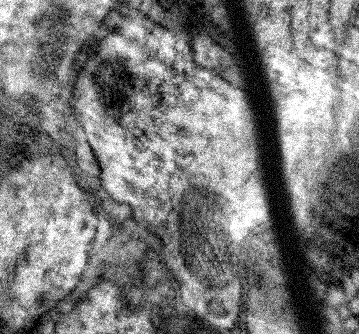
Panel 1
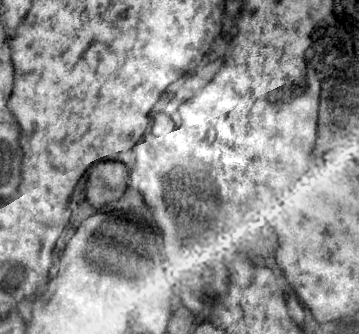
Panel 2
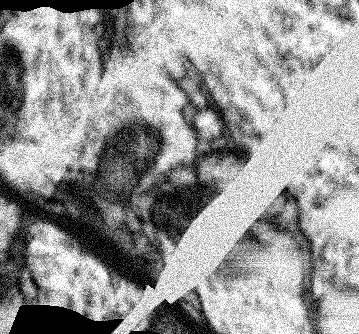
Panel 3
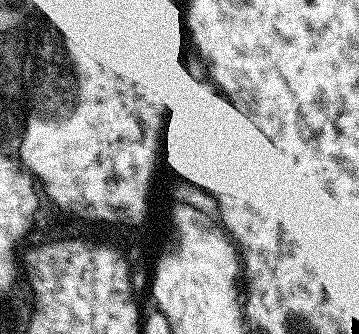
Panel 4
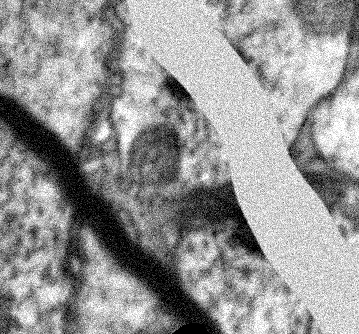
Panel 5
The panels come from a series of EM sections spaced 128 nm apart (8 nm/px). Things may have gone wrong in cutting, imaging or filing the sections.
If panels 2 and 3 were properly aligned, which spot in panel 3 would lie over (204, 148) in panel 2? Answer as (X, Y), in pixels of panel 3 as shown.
(110, 123)

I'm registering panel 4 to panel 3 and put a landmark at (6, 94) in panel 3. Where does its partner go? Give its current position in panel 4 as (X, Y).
(63, 78)

